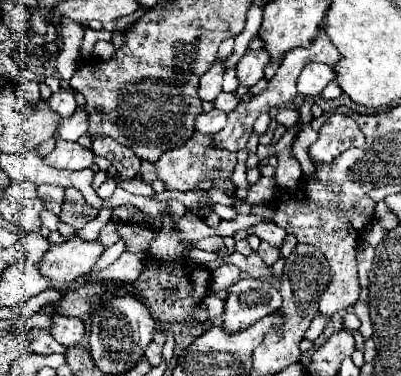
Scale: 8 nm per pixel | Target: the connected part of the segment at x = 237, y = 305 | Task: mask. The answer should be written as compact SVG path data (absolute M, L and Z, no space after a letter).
M240 279L230 287L224 311L226 331L242 331L252 327L266 315L280 309L280 293L274 285L260 279Z

